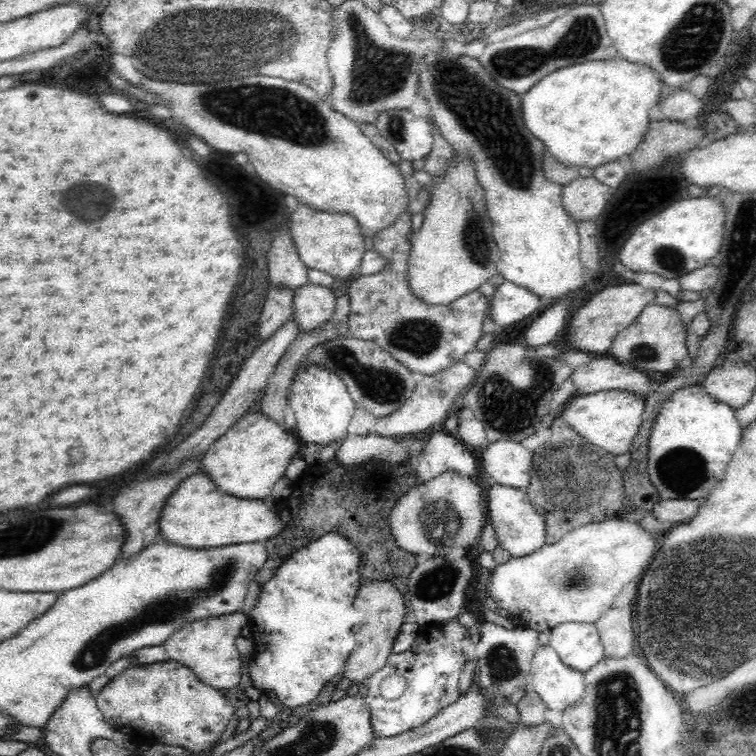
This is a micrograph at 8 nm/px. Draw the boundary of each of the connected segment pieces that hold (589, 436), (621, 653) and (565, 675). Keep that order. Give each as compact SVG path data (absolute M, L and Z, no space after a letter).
M608 390L582 393L582 396L577 394L572 398L570 404L557 418L564 421L586 443L600 447L612 456L622 456L622 454L628 453L631 442L641 428L644 407L644 400L630 395L629 392Z
M610 608L595 622L603 658L626 658L632 654L632 612L630 608Z
M548 644L540 645L531 662L533 691L550 710L563 712L582 698L583 674L561 663L557 652Z

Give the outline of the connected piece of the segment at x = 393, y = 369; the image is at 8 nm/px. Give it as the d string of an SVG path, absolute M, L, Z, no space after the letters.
M351 335L347 338L334 336L310 348L296 363L295 374L312 364L339 376L357 408L366 410L376 418L382 418L401 408L412 395L419 379L376 343Z

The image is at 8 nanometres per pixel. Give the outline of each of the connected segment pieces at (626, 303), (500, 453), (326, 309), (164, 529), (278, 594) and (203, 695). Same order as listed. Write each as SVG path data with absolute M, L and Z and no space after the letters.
M633 282L602 289L598 296L593 296L584 307L569 316L568 343L581 350L598 354L608 350L618 333L628 328L640 316L642 310L654 302L654 298L656 289L644 289L642 285Z
M496 440L482 449L482 466L496 483L524 490L530 483L533 452L516 440Z
M310 282L293 291L293 322L297 326L297 334L312 334L316 330L320 330L322 326L326 326L332 320L334 307L336 306L336 298L330 288L316 286Z
M195 473L184 478L167 496L158 517L158 536L168 544L194 551L265 542L282 528L282 521L271 506L272 500L240 500L229 494L222 494L204 473Z
M326 534L326 536L318 538L316 542L304 546L300 552L296 552L292 558L287 562L284 562L284 564L278 568L276 574L274 574L269 581L262 584L262 592L257 605L250 616L248 616L248 626L251 630L251 639L253 640L255 653L252 661L246 663L246 669L248 673L251 673L251 678L254 680L254 686L259 688L260 692L278 696L278 700L286 707L299 707L314 700L318 692L320 692L320 689L328 684L328 682L332 681L336 674L339 674L343 664L346 662L347 656L354 648L354 628L363 617L363 612L356 610L353 607L355 594L361 585L361 582L359 581L358 563L359 554L356 552L356 548L354 548L348 540L344 540L344 538L338 536L338 534Z
M174 660L130 665L94 695L111 727L138 742L180 746L191 754L205 753L218 744L235 712L218 689L204 684L190 667Z

